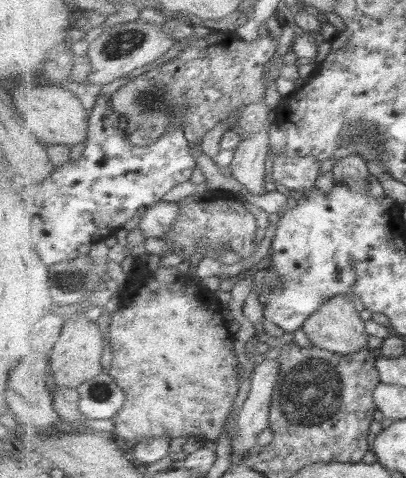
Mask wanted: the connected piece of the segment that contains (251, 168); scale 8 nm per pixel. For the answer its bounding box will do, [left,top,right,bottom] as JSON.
[231,101,275,195]

